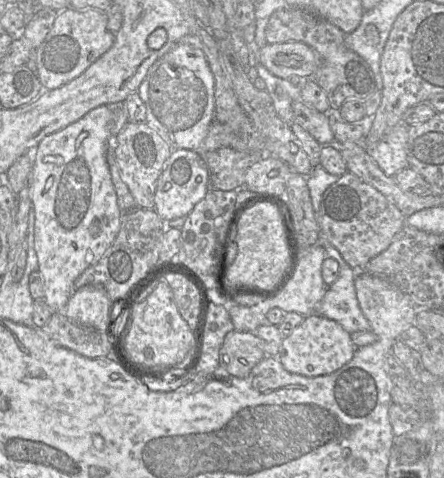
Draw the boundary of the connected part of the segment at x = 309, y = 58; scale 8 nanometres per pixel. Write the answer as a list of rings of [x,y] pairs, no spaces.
[[[303,42],[267,44],[259,50],[259,61],[273,75],[313,78],[319,67],[318,54]]]

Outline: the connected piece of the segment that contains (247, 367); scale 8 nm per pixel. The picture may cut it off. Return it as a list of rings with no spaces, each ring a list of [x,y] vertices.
[[[254,332],[228,333],[220,349],[220,364],[231,376],[244,378],[265,357]]]

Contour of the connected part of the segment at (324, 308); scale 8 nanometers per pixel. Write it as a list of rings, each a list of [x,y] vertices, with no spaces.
[[[321,230],[317,245],[324,248],[326,258],[332,258],[338,262],[339,277],[327,287],[316,313],[337,322],[349,334],[371,331],[371,326],[363,315],[356,296],[357,272],[344,261],[339,251],[322,235]]]

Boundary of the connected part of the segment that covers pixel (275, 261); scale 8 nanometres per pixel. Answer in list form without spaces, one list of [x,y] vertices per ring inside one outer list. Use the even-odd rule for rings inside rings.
[[[268,202],[254,204],[240,217],[234,240],[237,243],[237,256],[227,271],[227,284],[248,284],[263,289],[274,287],[287,268],[290,258],[290,243],[279,210]]]

